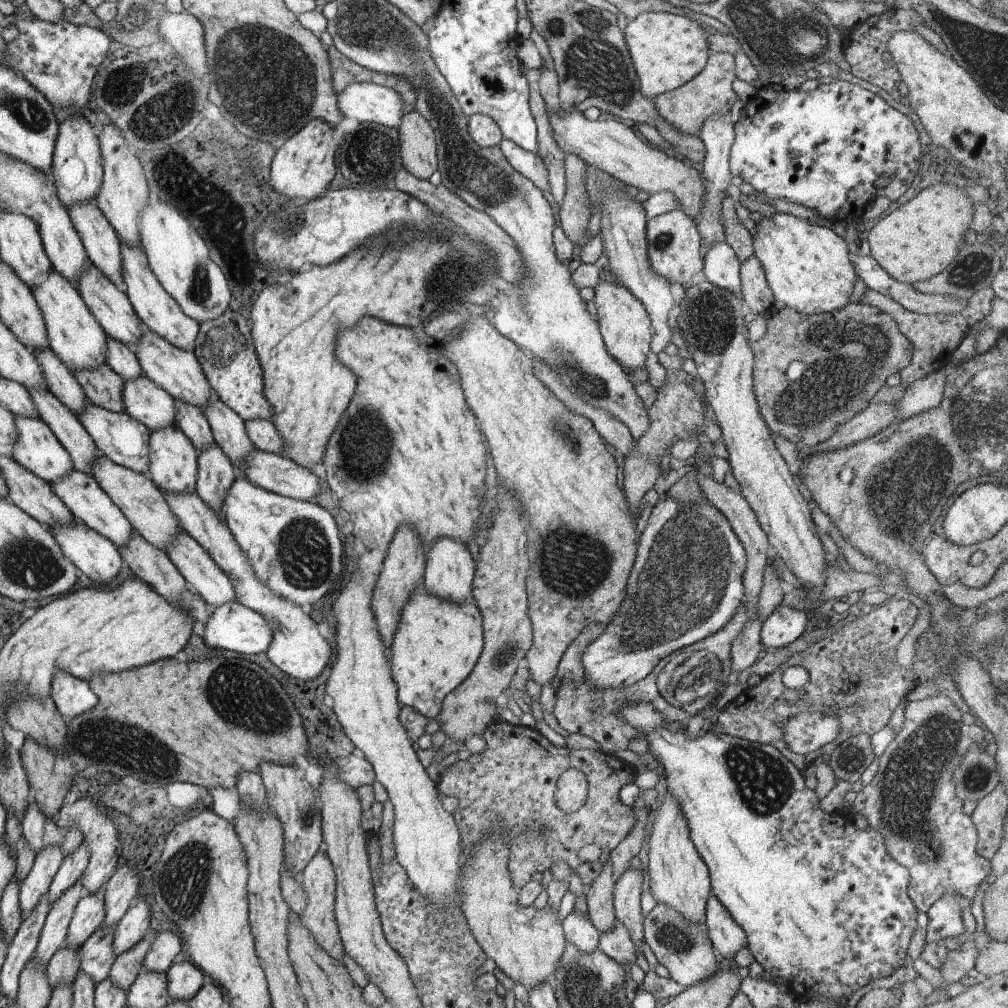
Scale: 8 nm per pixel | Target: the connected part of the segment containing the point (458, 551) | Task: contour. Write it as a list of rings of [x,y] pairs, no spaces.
[[[450,537],[439,538],[426,551],[425,578],[423,580],[425,590],[447,601],[463,603],[472,600],[475,563],[466,543]]]

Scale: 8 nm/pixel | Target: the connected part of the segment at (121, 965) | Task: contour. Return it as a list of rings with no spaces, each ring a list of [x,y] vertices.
[[[151,938],[142,939],[136,946],[116,957],[108,976],[116,986],[125,991],[129,990],[142,971],[144,958],[146,958],[146,953],[151,949],[153,942],[154,940]]]

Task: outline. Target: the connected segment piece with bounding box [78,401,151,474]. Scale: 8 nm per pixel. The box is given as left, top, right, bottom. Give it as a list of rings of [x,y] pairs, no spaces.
[[[89,401],[79,412],[78,418],[102,454],[110,457],[116,464],[131,468],[142,474],[148,474],[149,436],[151,432],[145,424],[132,418],[126,411],[112,412]]]

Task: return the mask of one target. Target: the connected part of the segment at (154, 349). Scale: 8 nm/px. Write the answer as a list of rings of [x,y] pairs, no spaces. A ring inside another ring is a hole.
[[[142,325],[139,343],[134,346],[133,352],[137,356],[144,375],[157,385],[164,387],[164,390],[167,390],[173,398],[192,403],[205,411],[205,406],[208,401],[211,401],[211,383],[208,382],[202,364],[196,358],[193,350],[181,349],[150,330],[146,325]]]

